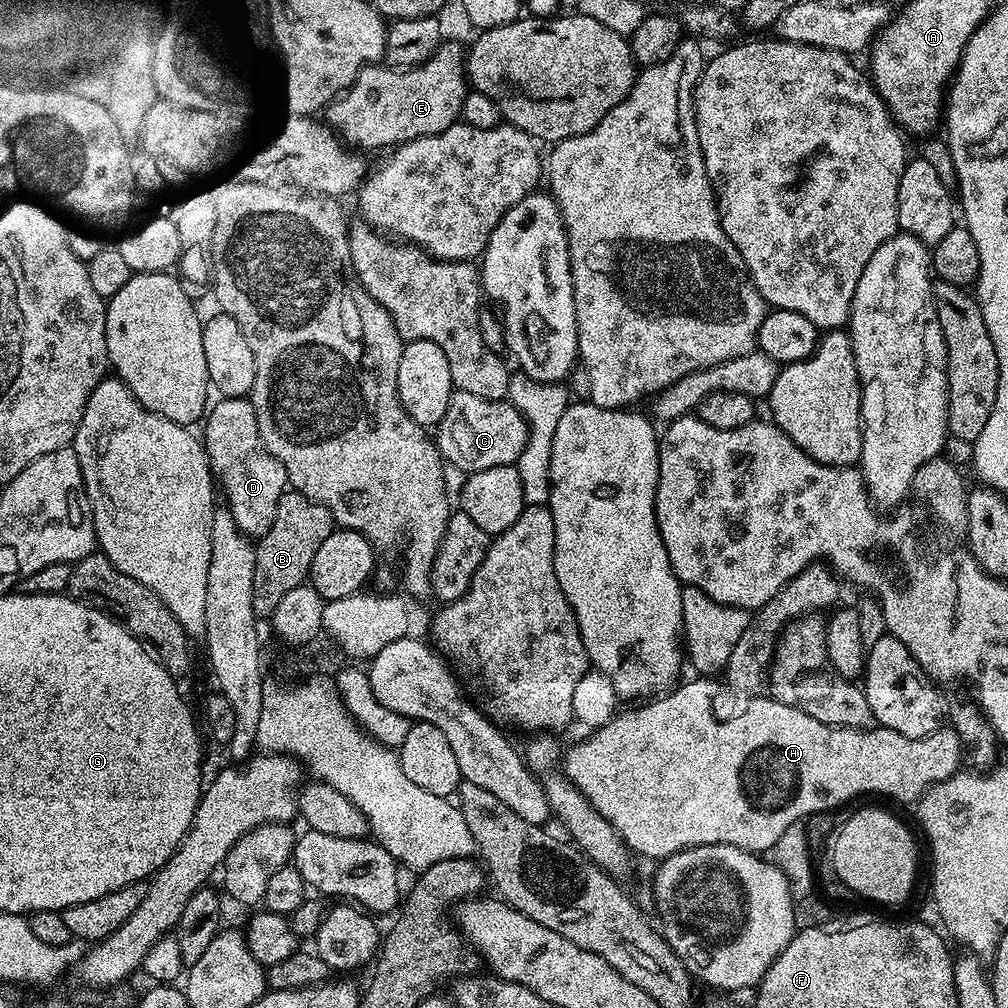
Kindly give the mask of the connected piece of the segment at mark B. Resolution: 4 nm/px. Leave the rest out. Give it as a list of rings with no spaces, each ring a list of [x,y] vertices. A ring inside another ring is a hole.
[[[284,491],[282,498],[278,498],[278,510],[274,514],[274,522],[270,526],[270,530],[266,535],[259,537],[258,543],[255,545],[256,565],[253,578],[253,614],[255,617],[271,617],[278,602],[282,602],[282,598],[286,598],[286,594],[290,594],[290,590],[294,590],[299,584],[307,581],[310,562],[314,562],[314,554],[317,553],[318,546],[322,546],[322,542],[326,538],[330,538],[333,530],[334,521],[330,510],[326,510],[326,506],[306,498],[301,492]]]

